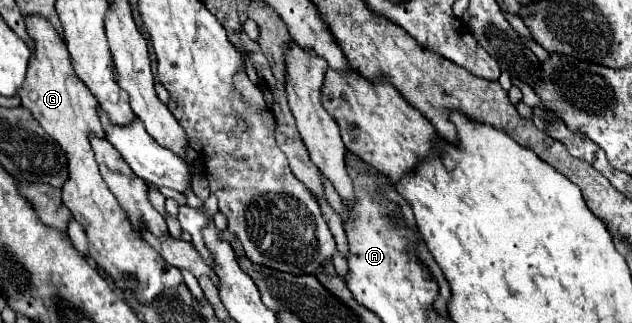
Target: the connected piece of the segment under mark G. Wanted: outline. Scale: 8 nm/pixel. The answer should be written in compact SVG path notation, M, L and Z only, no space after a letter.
M26 18L28 34L32 34L36 42L36 52L30 56L26 80L18 90L18 96L22 98L22 106L32 112L32 116L40 122L40 126L66 150L68 154L68 172L70 178L62 186L62 200L66 208L72 212L72 218L82 224L86 230L88 242L90 242L90 258L104 268L104 272L114 282L136 282L136 300L140 304L152 304L164 290L178 288L184 284L184 278L180 270L174 266L168 266L160 254L148 246L146 240L142 240L140 234L136 234L124 214L120 210L120 204L116 202L116 196L108 190L108 184L104 182L92 146L88 142L88 132L104 136L104 128L100 124L98 116L98 102L94 94L84 86L84 82L74 74L70 54L66 50L64 40L44 22L44 18Z

